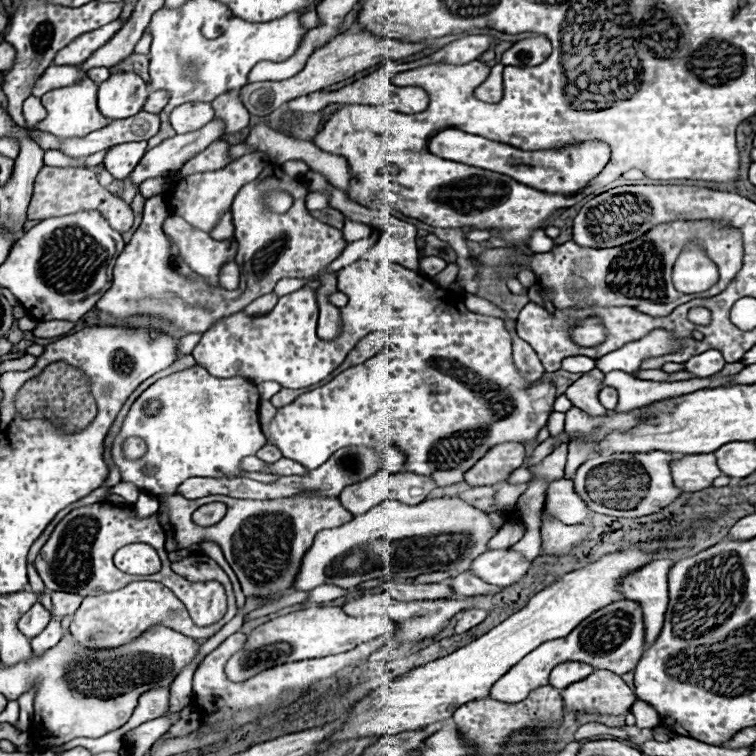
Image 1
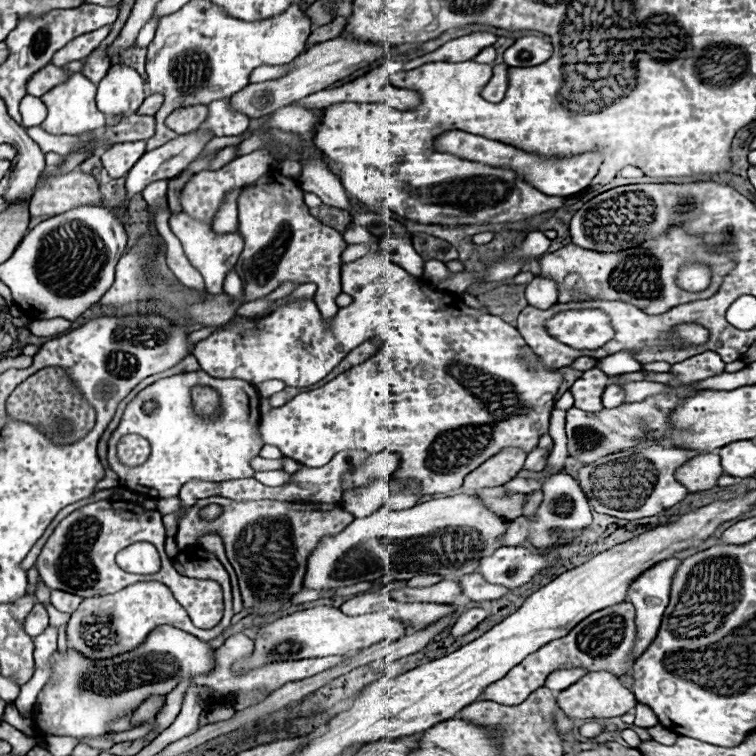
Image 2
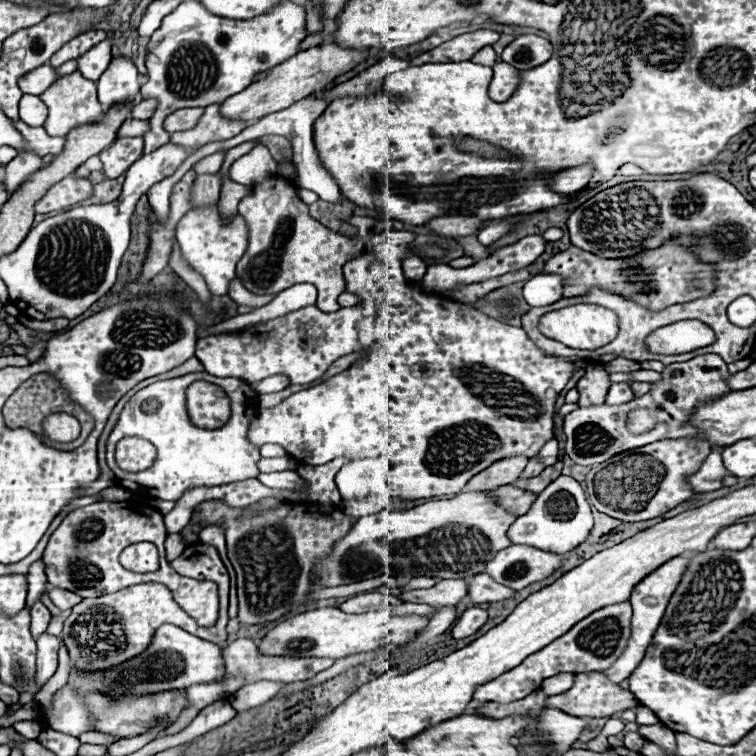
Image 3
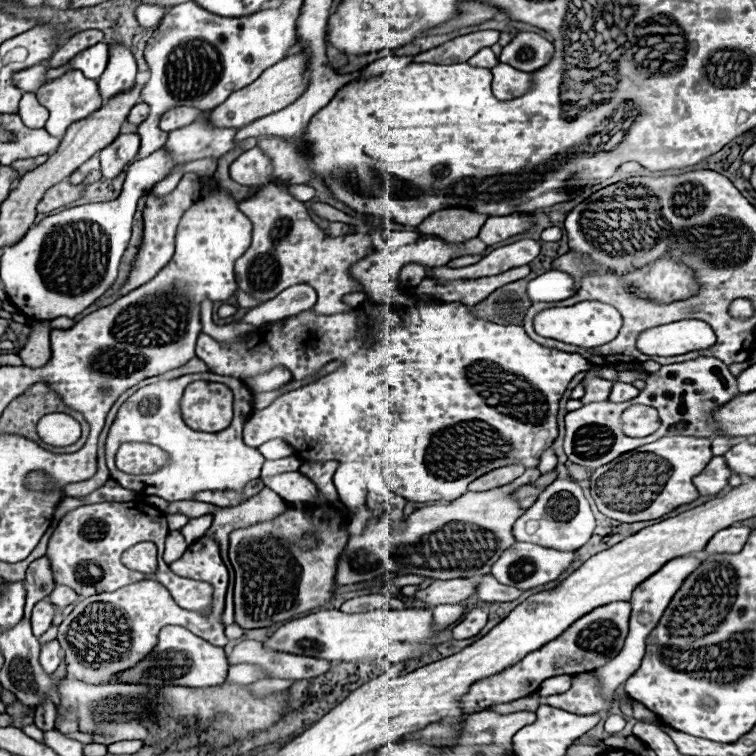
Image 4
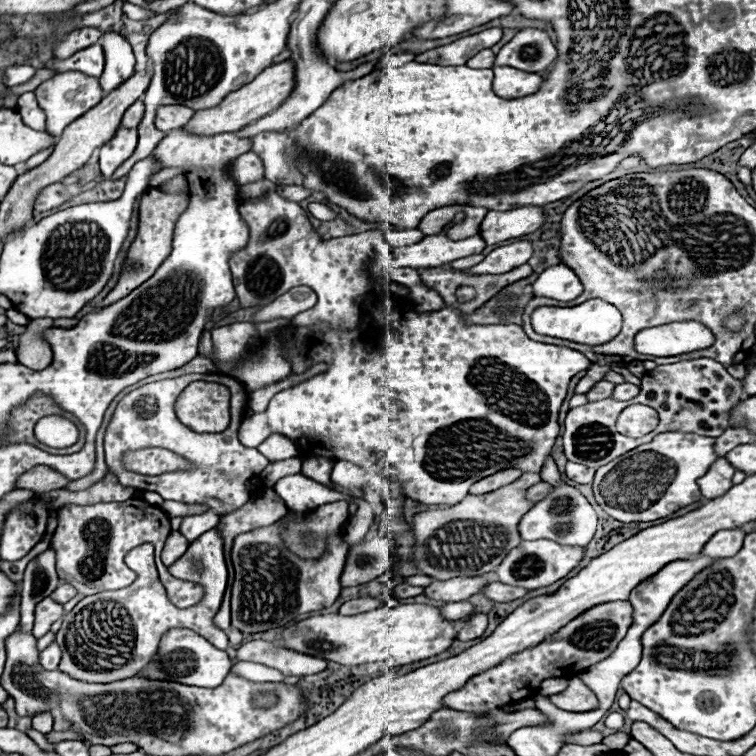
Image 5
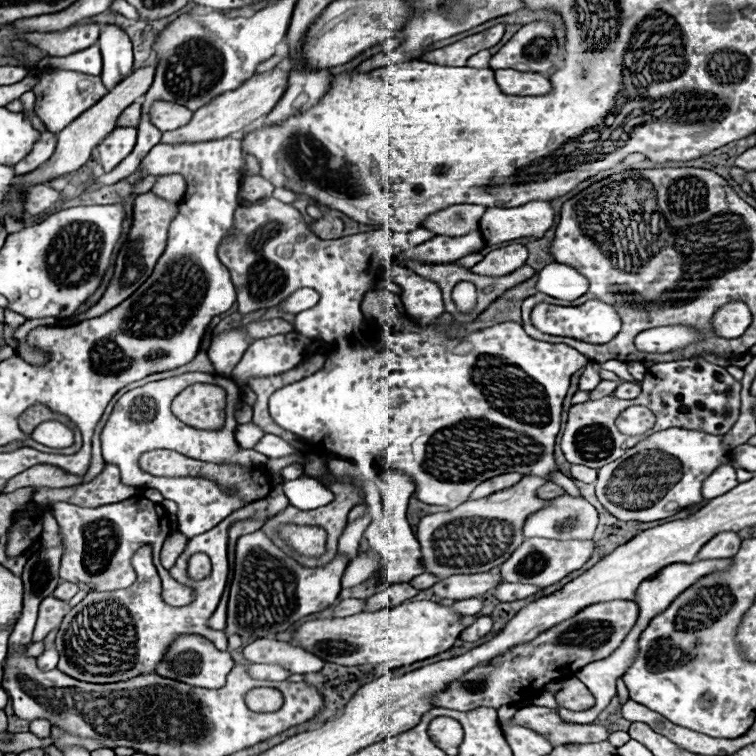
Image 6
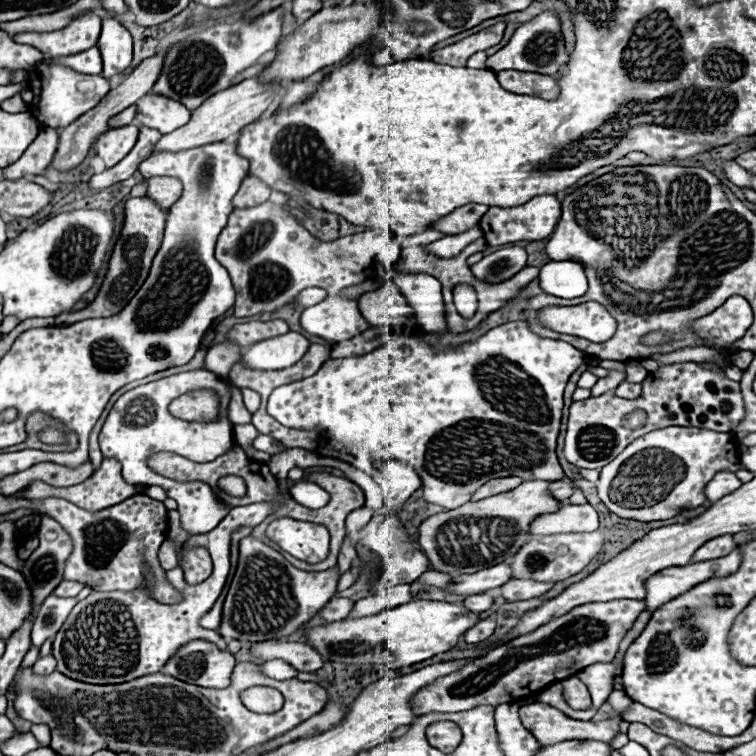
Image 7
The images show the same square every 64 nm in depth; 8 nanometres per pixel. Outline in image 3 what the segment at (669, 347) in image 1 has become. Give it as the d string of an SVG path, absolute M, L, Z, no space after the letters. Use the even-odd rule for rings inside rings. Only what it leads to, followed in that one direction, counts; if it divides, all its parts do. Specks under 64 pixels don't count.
M614 358L614 360L608 360L604 362L604 370L606 372L634 372L634 370L640 370L640 364L634 362L634 360L628 360L628 358Z

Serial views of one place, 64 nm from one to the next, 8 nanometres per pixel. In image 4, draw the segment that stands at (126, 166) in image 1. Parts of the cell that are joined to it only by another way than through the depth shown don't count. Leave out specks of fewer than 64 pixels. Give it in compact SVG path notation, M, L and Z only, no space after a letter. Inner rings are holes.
M120 134L108 148L100 152L102 176L116 178L126 168L126 164L136 158L138 150L140 150L138 134Z

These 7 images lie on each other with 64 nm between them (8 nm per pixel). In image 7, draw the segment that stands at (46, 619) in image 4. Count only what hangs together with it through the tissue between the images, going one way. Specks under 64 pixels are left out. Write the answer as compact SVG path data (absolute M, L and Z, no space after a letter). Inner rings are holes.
M48 596L44 604L38 610L38 616L34 620L32 628L32 644L40 646L46 638L54 636L64 620L68 618L68 612L74 608L76 600L74 598L58 598L58 596Z

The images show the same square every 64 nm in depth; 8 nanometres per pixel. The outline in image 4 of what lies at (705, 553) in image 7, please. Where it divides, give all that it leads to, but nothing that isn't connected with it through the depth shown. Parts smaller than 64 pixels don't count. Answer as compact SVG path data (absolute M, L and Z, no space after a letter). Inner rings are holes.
M748 526L724 528L724 530L716 532L716 536L708 542L706 552L740 552L744 548L744 544L748 542L750 532L752 530Z

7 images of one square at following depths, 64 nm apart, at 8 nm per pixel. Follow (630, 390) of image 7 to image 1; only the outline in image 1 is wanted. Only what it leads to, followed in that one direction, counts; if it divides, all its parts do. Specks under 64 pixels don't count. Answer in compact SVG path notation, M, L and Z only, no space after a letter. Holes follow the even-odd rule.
M608 386L602 388L600 390L600 402L606 410L614 410L616 404L618 404L618 392L614 388L608 388Z

